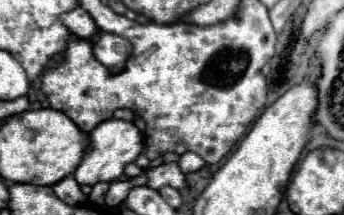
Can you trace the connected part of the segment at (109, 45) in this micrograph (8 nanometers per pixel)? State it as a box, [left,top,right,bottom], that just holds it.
[92,33,132,73]

